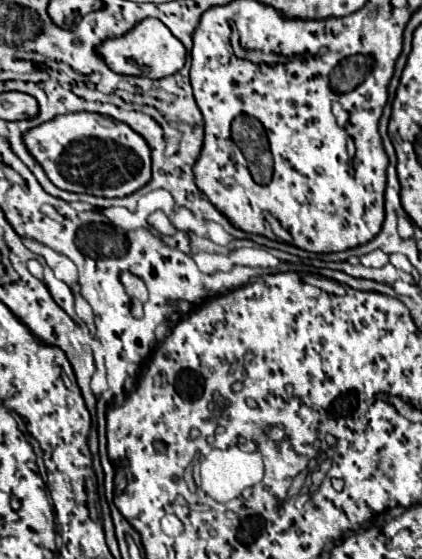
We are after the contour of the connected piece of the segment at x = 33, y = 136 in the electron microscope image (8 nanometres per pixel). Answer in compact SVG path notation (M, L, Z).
M95 112L55 116L23 134L29 154L41 164L47 178L61 190L93 196L127 196L151 180L151 152L147 142L127 124Z

